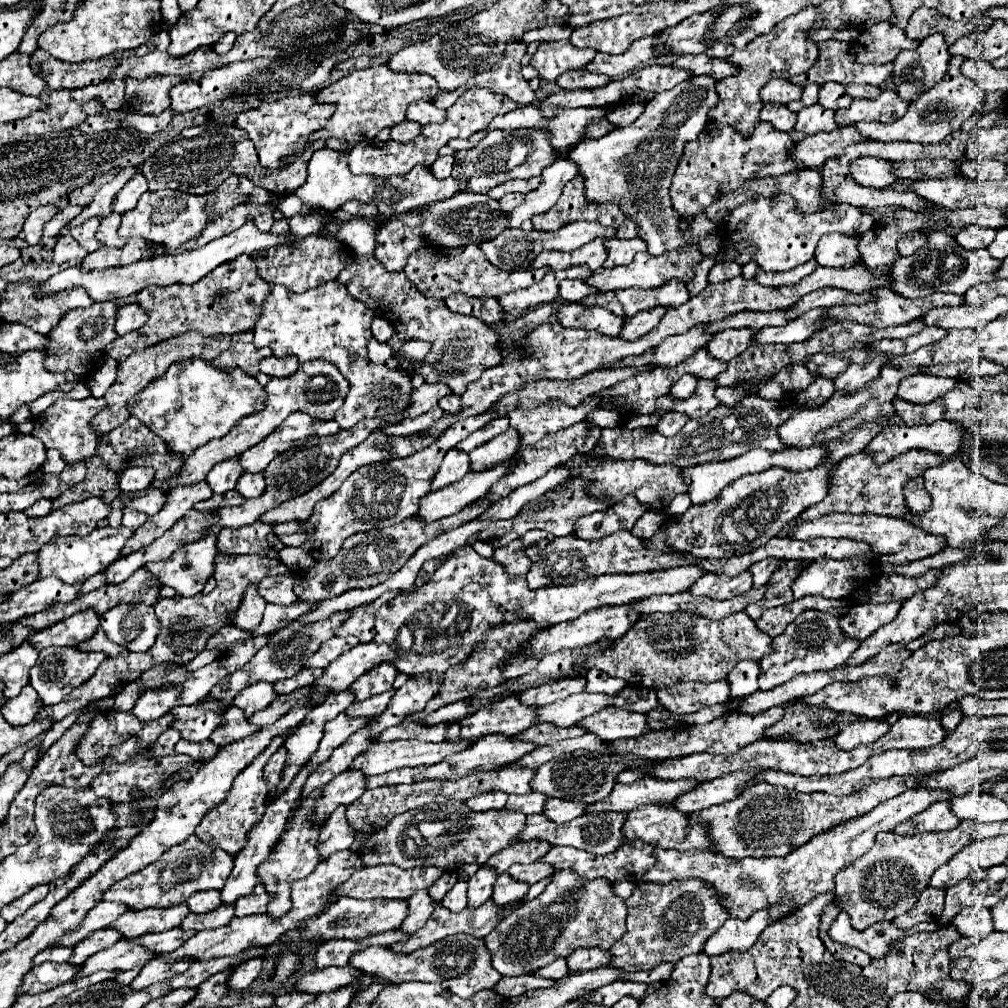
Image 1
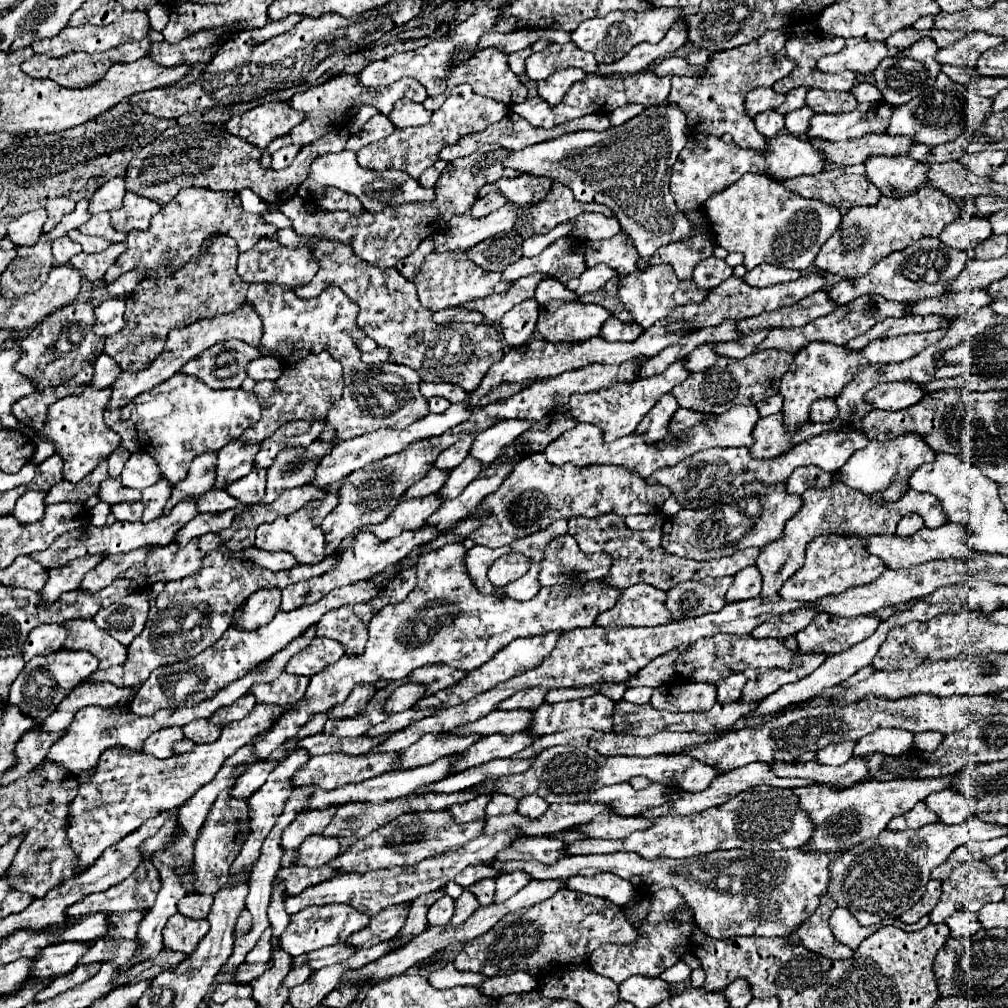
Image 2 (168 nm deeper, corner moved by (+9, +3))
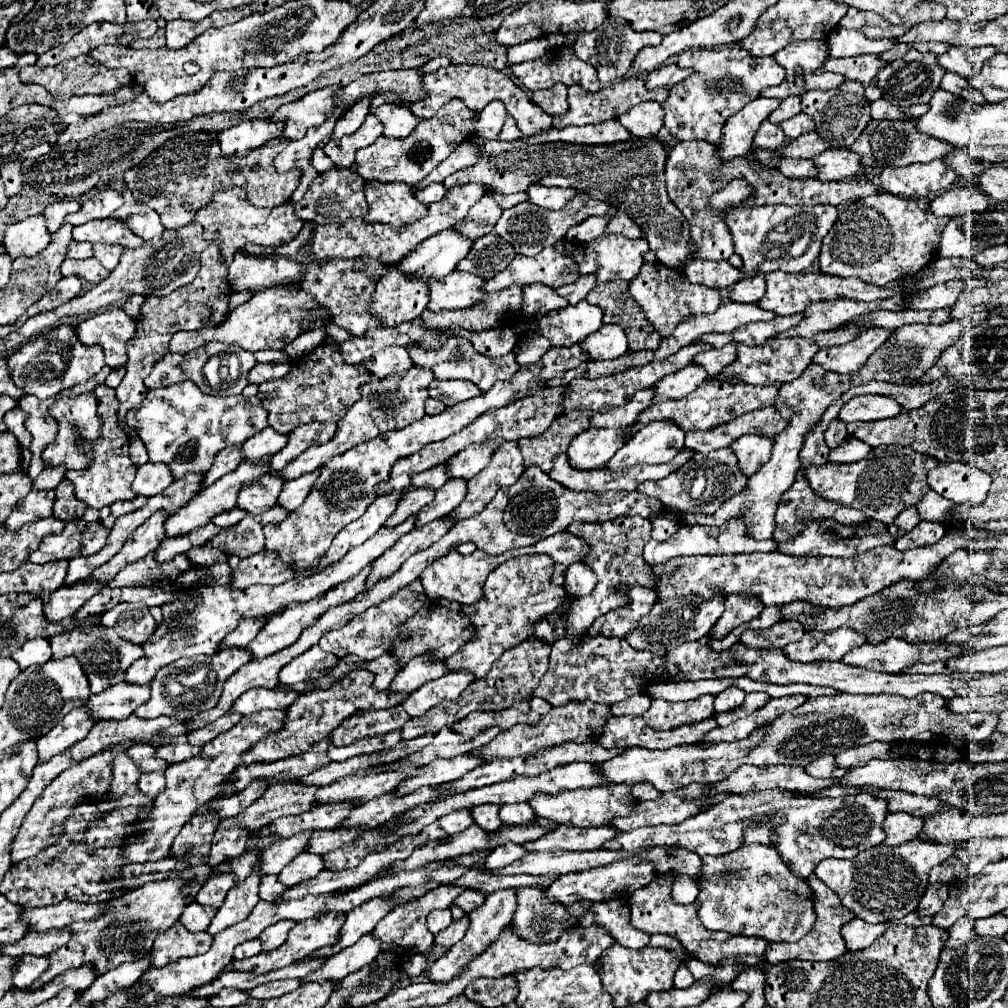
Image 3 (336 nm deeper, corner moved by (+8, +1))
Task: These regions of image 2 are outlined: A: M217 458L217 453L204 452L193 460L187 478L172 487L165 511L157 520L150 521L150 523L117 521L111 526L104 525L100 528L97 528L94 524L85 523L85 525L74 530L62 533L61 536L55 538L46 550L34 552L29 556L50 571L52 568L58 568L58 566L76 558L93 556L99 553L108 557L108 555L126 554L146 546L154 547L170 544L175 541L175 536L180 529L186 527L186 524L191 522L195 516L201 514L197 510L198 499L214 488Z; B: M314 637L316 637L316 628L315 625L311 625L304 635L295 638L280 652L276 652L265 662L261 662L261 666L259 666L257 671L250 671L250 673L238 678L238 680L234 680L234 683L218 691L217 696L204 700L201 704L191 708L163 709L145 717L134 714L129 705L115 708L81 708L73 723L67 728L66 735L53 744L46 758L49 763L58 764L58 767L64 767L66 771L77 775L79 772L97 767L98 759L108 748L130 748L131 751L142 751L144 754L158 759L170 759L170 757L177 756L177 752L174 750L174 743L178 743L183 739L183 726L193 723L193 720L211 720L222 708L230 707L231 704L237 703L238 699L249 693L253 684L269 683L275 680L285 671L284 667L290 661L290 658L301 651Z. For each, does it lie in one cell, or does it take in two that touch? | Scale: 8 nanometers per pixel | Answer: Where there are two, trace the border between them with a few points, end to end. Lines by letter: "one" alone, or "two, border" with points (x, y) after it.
A: two, border (198, 497), (190, 496), (184, 498), (170, 511), (163, 514)
B: two, border (181, 727), (169, 726), (156, 731), (145, 740), (140, 748), (141, 750)

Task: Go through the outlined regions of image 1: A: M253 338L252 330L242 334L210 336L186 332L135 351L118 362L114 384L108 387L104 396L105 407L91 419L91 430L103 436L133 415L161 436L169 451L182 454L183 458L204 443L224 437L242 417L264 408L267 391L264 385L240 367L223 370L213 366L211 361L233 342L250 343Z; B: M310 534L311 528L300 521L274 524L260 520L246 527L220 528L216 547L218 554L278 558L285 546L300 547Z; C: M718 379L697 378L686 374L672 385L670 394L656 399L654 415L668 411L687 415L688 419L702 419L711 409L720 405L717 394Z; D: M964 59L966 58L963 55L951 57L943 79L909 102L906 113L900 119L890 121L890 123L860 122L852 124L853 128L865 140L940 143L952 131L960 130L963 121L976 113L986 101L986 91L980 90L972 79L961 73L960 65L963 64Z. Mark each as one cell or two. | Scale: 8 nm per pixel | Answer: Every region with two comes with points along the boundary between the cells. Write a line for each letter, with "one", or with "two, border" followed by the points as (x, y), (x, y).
A: two, border (210, 362), (198, 356), (175, 361), (162, 374), (151, 380), (126, 402), (130, 414)
B: two, border (276, 524), (273, 532), (286, 545)
C: two, border (698, 378), (691, 393), (686, 397), (678, 398), (669, 394)
D: one

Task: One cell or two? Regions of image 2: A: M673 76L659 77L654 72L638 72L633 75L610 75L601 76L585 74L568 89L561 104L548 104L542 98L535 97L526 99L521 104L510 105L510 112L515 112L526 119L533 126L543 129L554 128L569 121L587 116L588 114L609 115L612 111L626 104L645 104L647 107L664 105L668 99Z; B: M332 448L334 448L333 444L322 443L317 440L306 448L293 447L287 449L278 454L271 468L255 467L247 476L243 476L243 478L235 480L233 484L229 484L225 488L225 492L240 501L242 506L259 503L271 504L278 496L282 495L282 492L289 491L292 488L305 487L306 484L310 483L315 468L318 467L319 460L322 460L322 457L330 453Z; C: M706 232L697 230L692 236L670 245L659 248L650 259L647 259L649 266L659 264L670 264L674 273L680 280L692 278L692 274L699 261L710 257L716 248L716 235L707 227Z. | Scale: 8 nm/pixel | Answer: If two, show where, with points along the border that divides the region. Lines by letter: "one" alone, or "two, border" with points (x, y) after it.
A: one
B: two, border (267, 469), (266, 486), (261, 502)
C: one

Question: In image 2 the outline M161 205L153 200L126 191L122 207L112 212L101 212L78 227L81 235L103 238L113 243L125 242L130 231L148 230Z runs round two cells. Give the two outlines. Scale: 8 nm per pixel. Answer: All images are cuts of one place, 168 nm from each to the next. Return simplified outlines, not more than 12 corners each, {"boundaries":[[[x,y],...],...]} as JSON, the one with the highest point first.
{"boundaries":[[[126,191],[110,212],[118,232],[148,230],[161,205]],[[109,212],[91,215],[77,229],[81,235],[113,243],[126,233],[114,229]]]}

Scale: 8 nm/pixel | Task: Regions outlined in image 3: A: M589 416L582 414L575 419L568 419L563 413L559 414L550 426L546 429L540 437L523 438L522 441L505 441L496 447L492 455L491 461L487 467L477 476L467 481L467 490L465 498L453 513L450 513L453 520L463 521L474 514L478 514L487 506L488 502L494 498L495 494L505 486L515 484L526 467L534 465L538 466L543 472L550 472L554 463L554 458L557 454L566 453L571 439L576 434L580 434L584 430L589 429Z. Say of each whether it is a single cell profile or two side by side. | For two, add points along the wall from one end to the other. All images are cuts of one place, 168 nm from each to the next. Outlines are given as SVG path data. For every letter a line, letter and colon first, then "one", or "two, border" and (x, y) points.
A: two, border (516, 441), (523, 463), (526, 466)

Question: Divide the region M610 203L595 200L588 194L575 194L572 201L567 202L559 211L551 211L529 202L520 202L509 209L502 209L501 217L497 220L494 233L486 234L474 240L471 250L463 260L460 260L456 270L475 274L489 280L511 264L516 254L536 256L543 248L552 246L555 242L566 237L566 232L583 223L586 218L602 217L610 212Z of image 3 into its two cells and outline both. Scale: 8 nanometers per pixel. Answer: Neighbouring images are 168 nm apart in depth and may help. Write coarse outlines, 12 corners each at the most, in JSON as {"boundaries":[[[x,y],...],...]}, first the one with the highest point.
{"boundaries":[[[575,194],[559,211],[524,201],[502,209],[494,233],[533,257],[610,203]],[[496,233],[474,240],[456,270],[489,280],[505,270],[514,246]]]}

